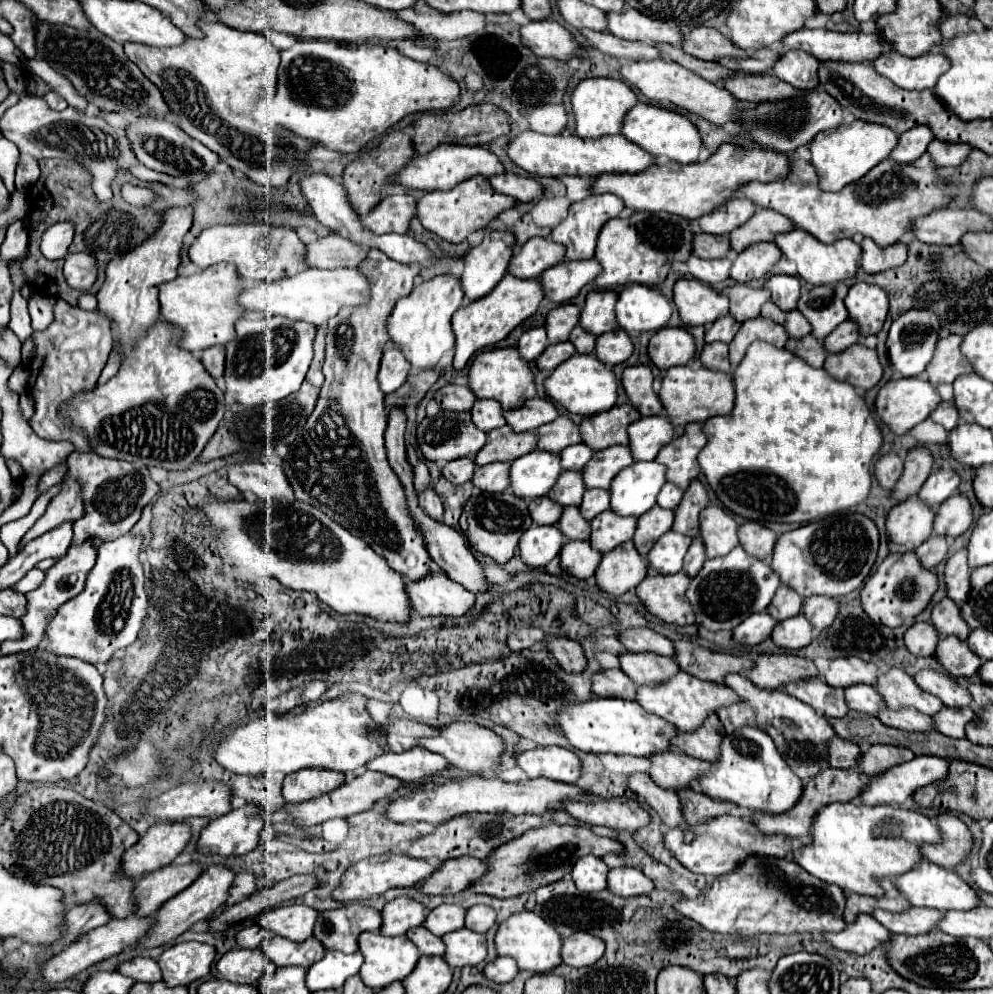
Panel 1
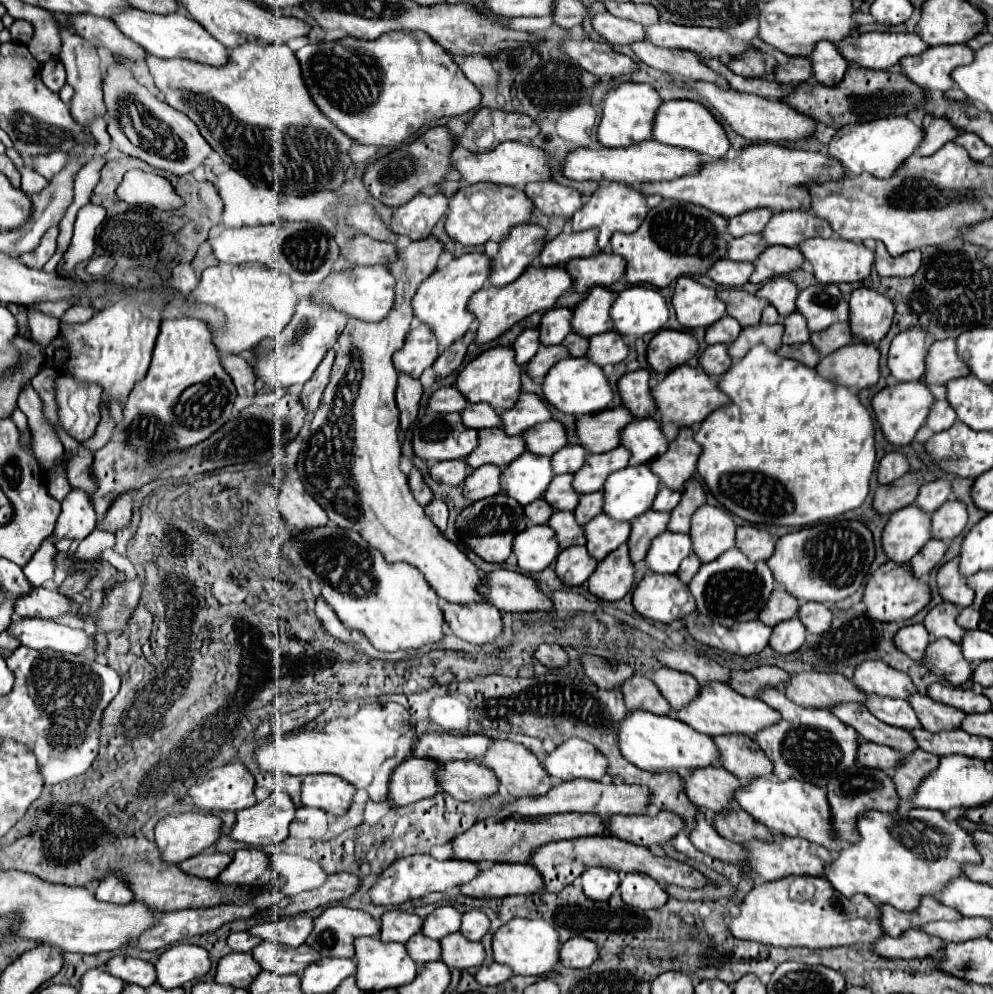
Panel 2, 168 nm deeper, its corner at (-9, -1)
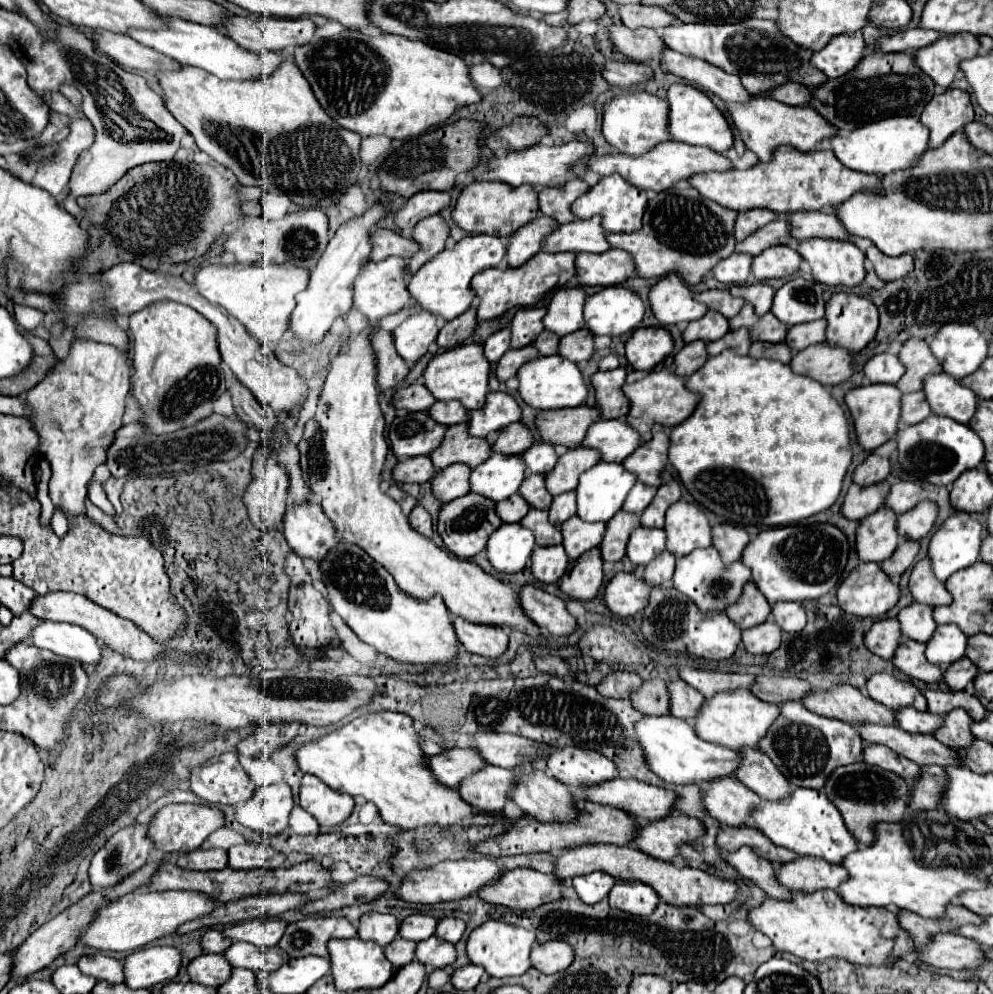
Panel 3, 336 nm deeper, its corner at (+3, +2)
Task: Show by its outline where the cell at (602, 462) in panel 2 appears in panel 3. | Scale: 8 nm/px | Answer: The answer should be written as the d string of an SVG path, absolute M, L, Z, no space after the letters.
M591 447L567 449L559 457L555 469L545 475L547 489L551 491L551 495L561 495L565 491L573 491L577 487L579 475L585 473L587 469L591 469L593 465L597 465L599 461L601 461L599 451L595 451Z

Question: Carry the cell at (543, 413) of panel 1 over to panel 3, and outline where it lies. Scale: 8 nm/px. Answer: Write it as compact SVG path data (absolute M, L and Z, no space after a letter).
M489 393L485 407L479 411L471 411L469 417L471 435L491 437L499 429L521 421L521 407L509 393Z

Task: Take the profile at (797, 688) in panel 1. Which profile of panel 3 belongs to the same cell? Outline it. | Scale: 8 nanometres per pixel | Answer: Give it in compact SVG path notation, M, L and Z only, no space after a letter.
M865 723L857 727L859 735L865 743L879 743L887 745L895 753L915 761L917 765L959 765L959 759L955 759L955 751L933 739L931 735L911 735L895 725L873 725Z

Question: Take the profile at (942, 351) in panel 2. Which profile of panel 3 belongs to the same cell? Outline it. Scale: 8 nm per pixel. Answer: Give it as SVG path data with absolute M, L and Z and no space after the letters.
M909 339L901 347L899 359L907 369L905 375L899 379L899 389L903 393L921 391L923 379L929 373L941 373L943 371L943 367L939 367L939 359L935 359L935 355L931 355L929 345L921 339Z

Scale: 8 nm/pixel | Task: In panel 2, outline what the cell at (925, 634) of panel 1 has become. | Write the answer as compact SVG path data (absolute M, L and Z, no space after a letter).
M911 624L911 626L903 626L895 636L893 642L897 646L897 650L901 650L903 654L907 654L911 660L921 662L923 660L923 650L929 644L929 636L923 624Z

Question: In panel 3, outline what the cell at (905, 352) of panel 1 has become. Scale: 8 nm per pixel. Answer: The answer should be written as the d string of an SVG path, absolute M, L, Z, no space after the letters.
M879 353L865 363L865 375L871 383L897 383L905 373L903 363L895 353Z

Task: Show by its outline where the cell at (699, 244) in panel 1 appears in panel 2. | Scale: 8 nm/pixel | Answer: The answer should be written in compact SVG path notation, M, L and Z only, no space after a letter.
M747 234L743 238L733 238L729 246L729 258L731 260L741 260L741 262L755 262L759 254L767 248L769 244L763 240L761 234Z

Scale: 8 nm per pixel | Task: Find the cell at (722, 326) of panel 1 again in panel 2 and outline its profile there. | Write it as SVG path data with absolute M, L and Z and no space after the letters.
M723 316L719 322L711 324L707 328L707 334L705 334L705 342L707 344L717 344L717 342L723 342L723 344L731 344L741 332L741 326L735 318L731 316Z

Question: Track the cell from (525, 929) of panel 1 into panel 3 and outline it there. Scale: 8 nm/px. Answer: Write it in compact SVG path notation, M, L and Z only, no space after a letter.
M487 921L477 927L467 941L467 955L471 963L483 965L491 977L513 977L523 975L531 967L531 949L535 945L535 933L503 921Z

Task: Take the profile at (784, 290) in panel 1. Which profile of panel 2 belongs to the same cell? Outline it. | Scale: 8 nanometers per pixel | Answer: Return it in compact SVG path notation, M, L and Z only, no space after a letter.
M777 276L777 278L771 278L769 282L765 282L765 286L757 290L757 294L759 294L759 298L767 298L769 304L773 304L781 316L787 316L787 314L795 312L795 298L797 298L799 290L789 278Z

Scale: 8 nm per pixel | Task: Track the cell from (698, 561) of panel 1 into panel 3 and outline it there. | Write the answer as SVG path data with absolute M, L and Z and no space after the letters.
M663 551L657 559L653 559L649 565L645 565L643 579L647 579L649 585L651 583L653 585L667 585L673 579L675 565L677 565L677 557L671 555L669 551Z

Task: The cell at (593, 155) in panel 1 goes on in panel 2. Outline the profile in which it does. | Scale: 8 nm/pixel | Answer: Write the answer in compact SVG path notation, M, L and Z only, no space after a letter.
M647 140L643 144L633 144L629 148L579 148L565 158L563 174L571 180L609 180L609 182L625 182L625 184L645 184L645 182L663 182L675 180L685 174L695 174L703 166L703 160L697 152L687 148L665 146L655 140Z

